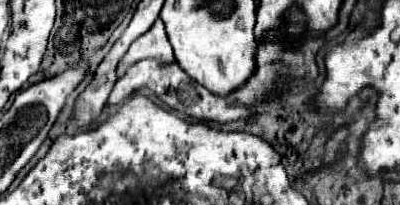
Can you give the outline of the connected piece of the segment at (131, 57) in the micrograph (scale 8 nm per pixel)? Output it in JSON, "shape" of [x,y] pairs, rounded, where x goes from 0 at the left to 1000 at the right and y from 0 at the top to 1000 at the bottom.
{"shape":[[[393,98],[373,156],[363,156],[348,195],[338,195],[328,215],[323,254],[298,302],[293,361],[303,371],[323,322],[333,322],[333,312],[343,312],[348,293],[363,293],[363,283],[398,283],[398,293],[413,293],[413,302],[438,302],[433,234],[418,195],[418,166],[413,166],[403,98]]]}

